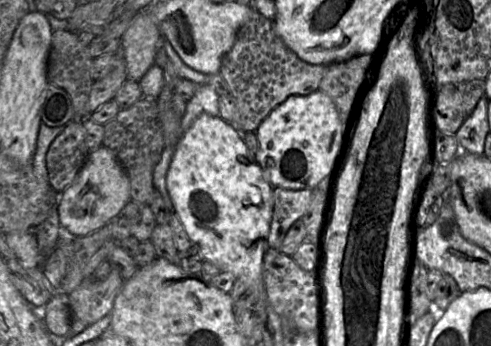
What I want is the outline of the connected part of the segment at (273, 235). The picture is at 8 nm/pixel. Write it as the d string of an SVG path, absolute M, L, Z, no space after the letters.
M273 187L272 218L267 237L267 247L278 250L291 225L308 210L314 189L290 190Z

